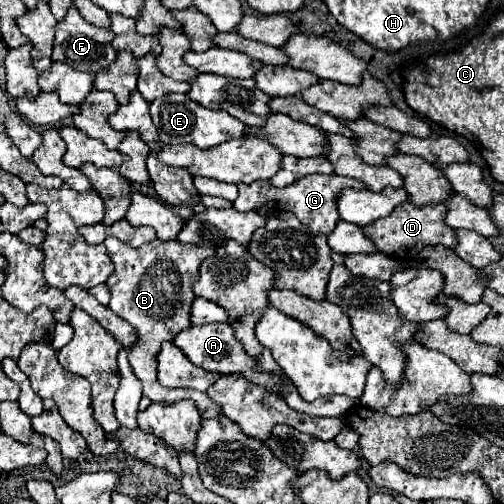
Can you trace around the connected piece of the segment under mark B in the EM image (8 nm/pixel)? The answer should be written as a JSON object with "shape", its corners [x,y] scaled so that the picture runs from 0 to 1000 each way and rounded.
{"shape":[[[216,470],[208,478],[208,490],[220,518],[228,522],[228,538],[212,554],[212,565],[220,573],[216,613],[248,633],[272,661],[272,677],[264,692],[256,692],[256,724],[284,760],[284,784],[296,788],[304,800],[351,800],[363,792],[379,792],[387,796],[403,831],[435,827],[438,804],[415,792],[411,780],[395,780],[383,772],[331,772],[319,768],[312,756],[312,700],[319,696],[319,681],[343,677],[351,661],[379,649],[375,609],[387,593],[379,569],[395,554],[399,518],[427,506],[427,494],[315,474],[268,494],[228,470]]]}

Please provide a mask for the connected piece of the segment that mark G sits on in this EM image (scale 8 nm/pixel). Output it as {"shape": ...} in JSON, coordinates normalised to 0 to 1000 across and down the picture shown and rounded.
{"shape":[[[613,347],[609,355],[593,355],[589,363],[581,363],[577,371],[562,371],[550,375],[542,371],[534,359],[518,359],[518,363],[478,363],[474,367],[474,391],[466,395],[462,411],[478,423],[486,419],[502,419],[518,407],[534,407],[546,417],[577,419],[601,446],[609,446],[625,466],[653,466],[661,458],[661,450],[673,438],[673,419],[669,419],[669,387],[688,375],[688,371],[704,371],[704,375],[724,375],[720,363],[712,363],[708,355],[696,351],[673,351],[673,347]]]}

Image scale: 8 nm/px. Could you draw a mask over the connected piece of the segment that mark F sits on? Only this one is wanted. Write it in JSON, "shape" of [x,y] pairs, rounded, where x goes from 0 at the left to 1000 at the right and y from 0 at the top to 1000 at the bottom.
{"shape":[[[141,14],[129,42],[113,46],[109,58],[113,58],[113,65],[109,65],[105,121],[113,121],[113,125],[129,125],[129,129],[137,129],[153,141],[169,141],[169,145],[196,145],[196,141],[208,141],[232,117],[232,101],[220,93],[224,62],[185,54],[185,46],[173,46],[161,34],[153,14]]]}

